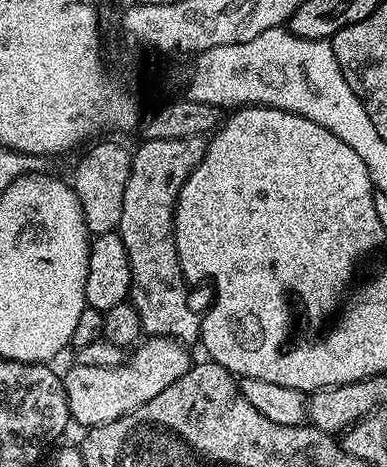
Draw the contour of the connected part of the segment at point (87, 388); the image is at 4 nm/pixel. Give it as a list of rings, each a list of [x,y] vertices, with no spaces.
[[[151,336],[140,341],[130,351],[129,360],[124,361],[121,366],[97,368],[96,366],[76,365],[75,370],[69,371],[63,378],[63,387],[67,393],[67,403],[72,419],[76,423],[79,421],[83,428],[90,428],[101,424],[109,424],[113,420],[141,408],[141,404],[145,404],[145,400],[153,400],[153,396],[165,392],[165,388],[169,388],[169,384],[173,384],[173,380],[185,376],[185,372],[193,364],[193,358],[187,355],[187,350],[188,347],[184,343],[177,342],[174,338]]]

